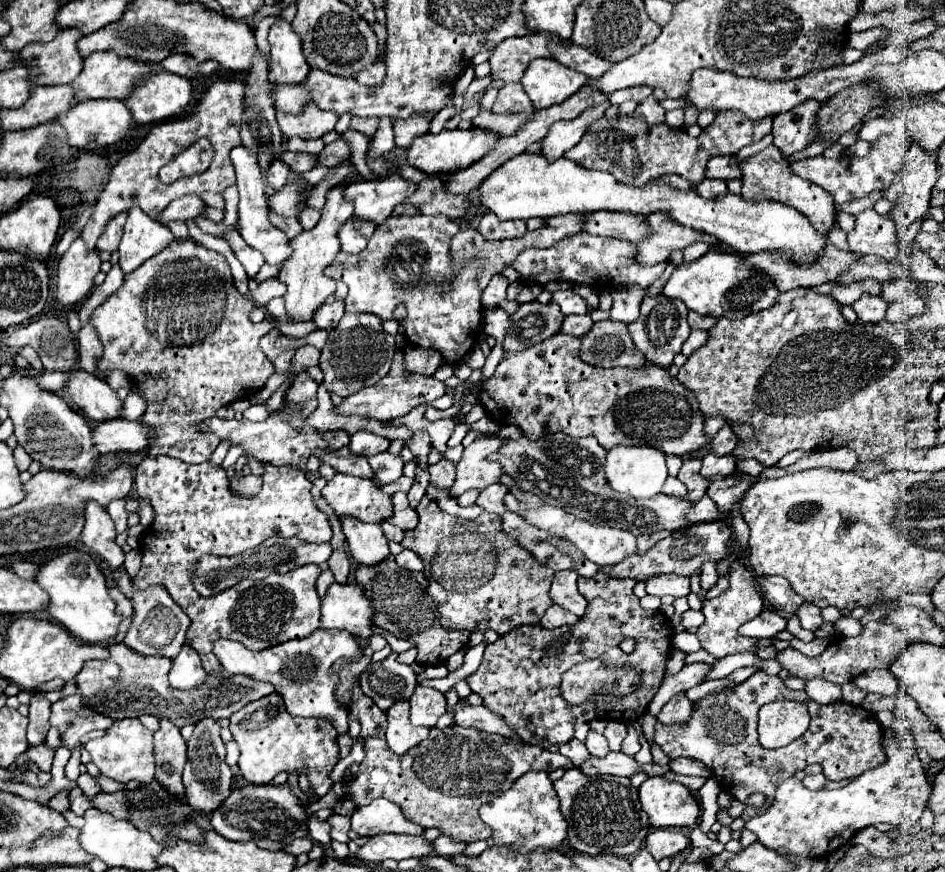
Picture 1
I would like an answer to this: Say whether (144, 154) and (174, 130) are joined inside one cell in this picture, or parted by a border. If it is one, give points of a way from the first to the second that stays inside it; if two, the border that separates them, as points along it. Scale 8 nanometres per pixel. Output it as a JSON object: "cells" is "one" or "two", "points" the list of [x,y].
{"cells":"one","points":[[155,140]]}

